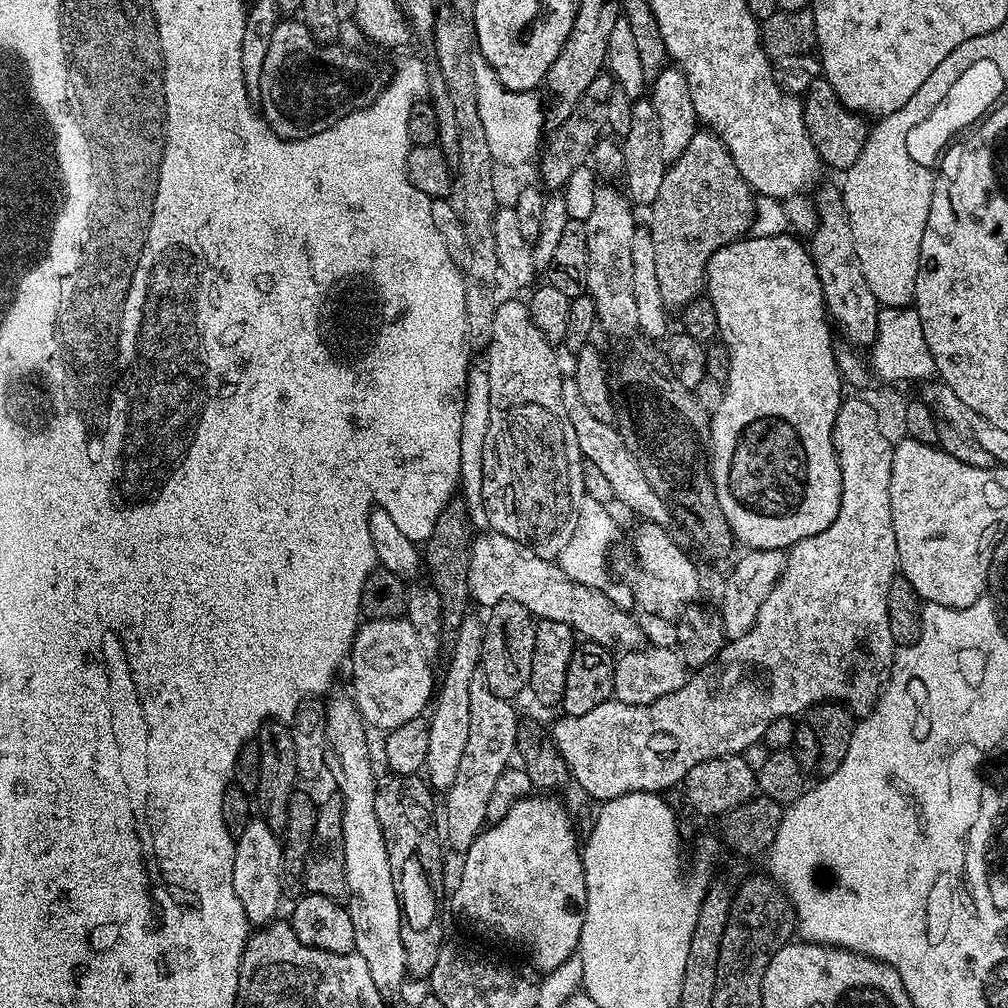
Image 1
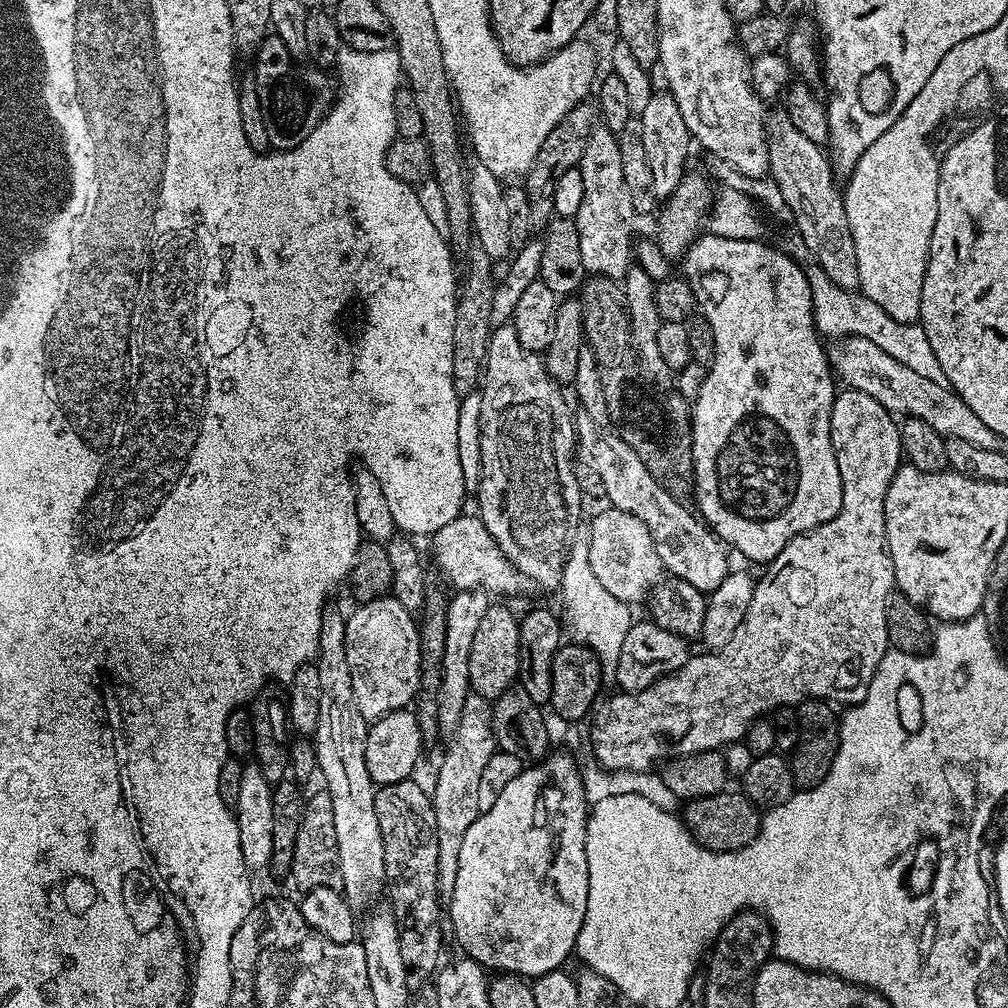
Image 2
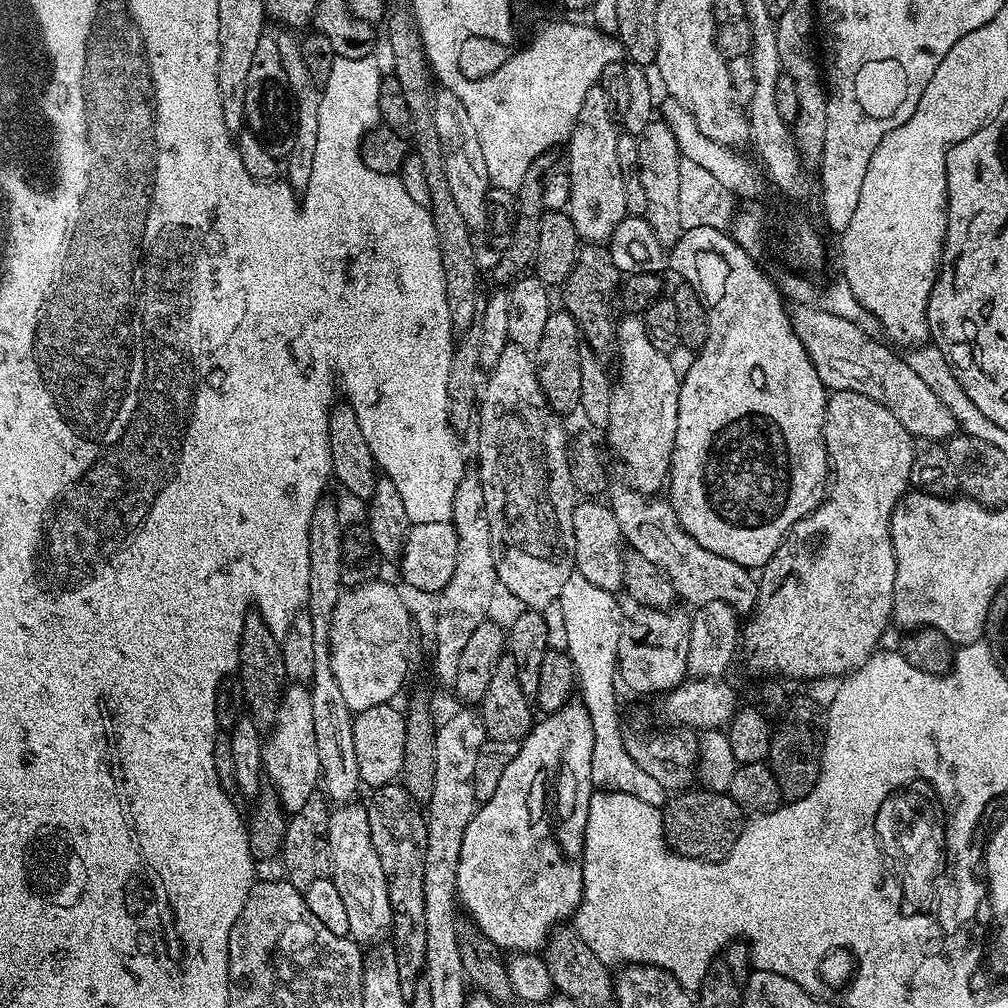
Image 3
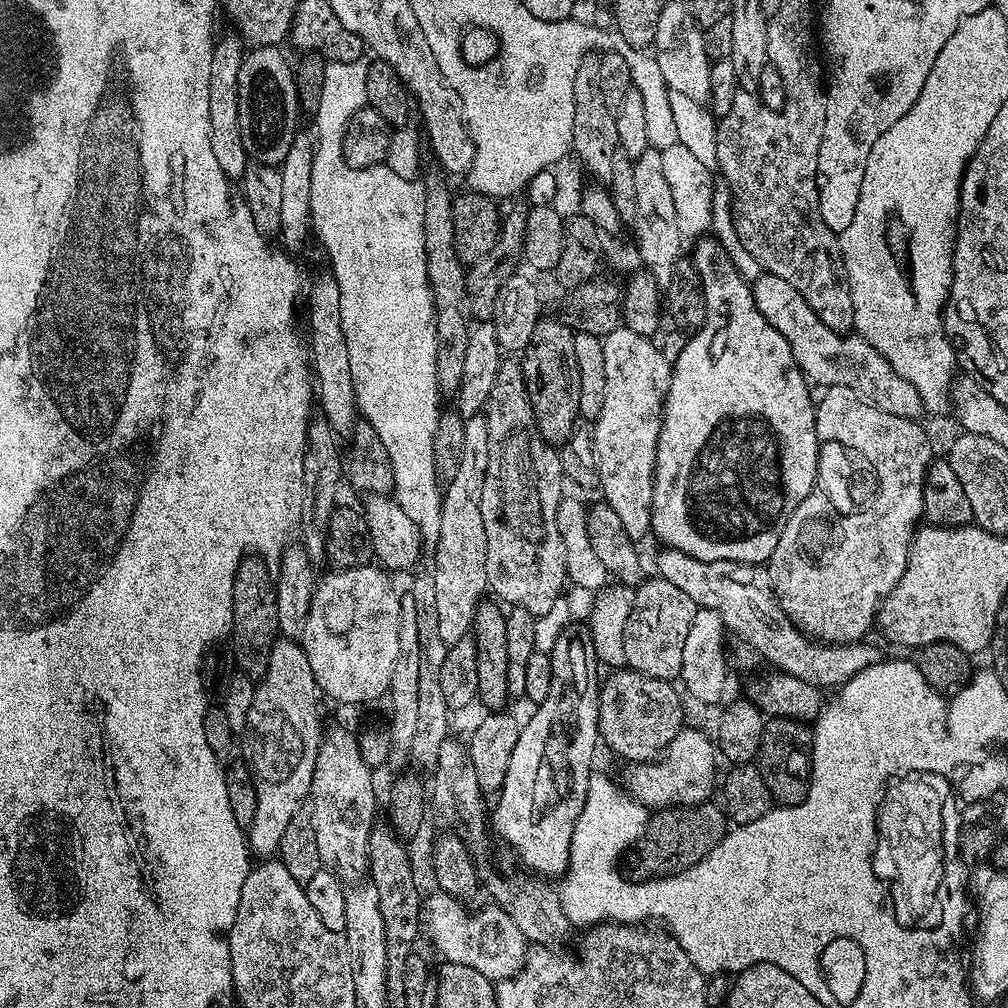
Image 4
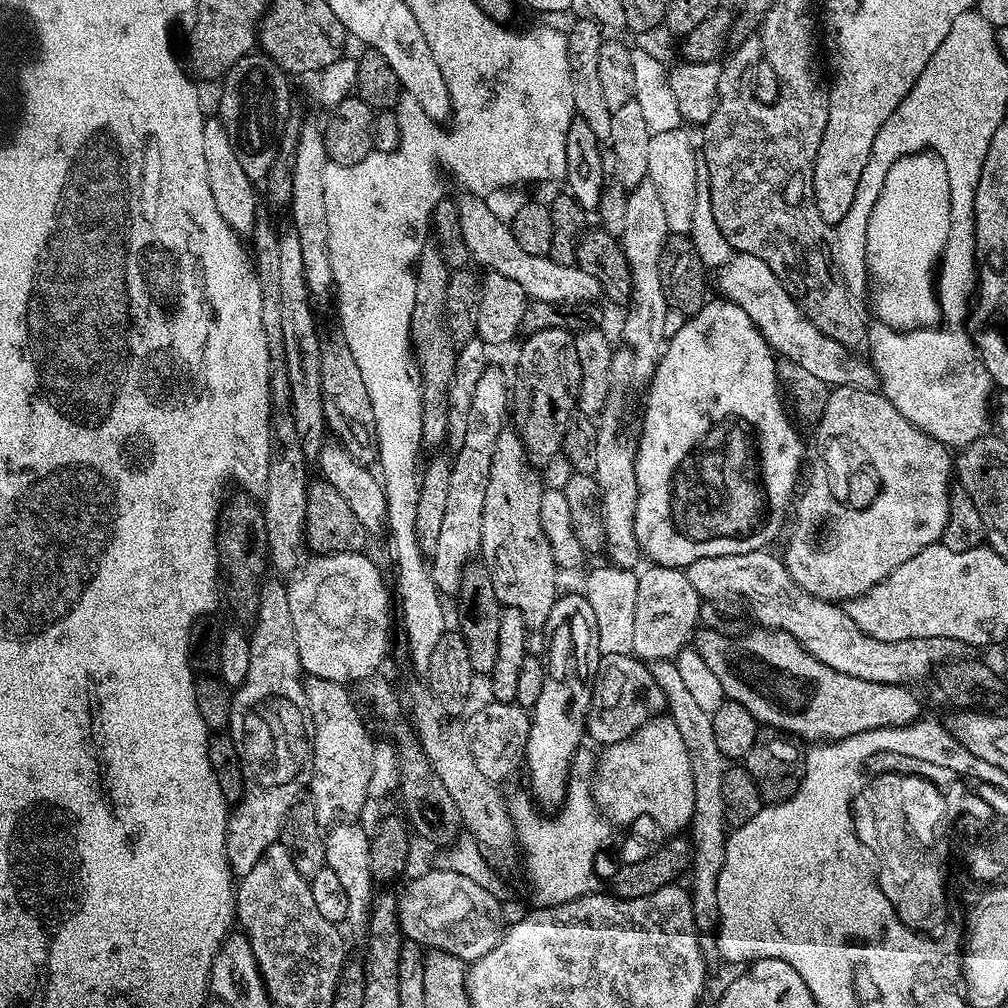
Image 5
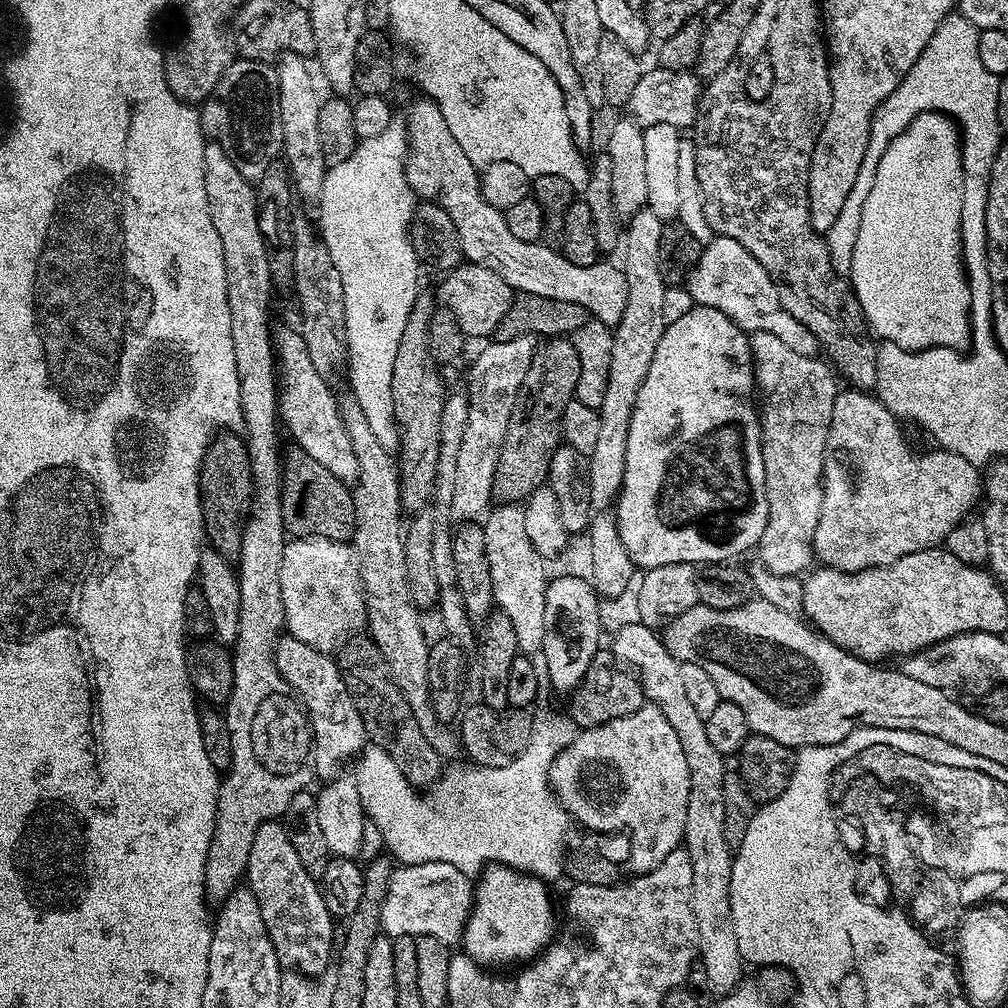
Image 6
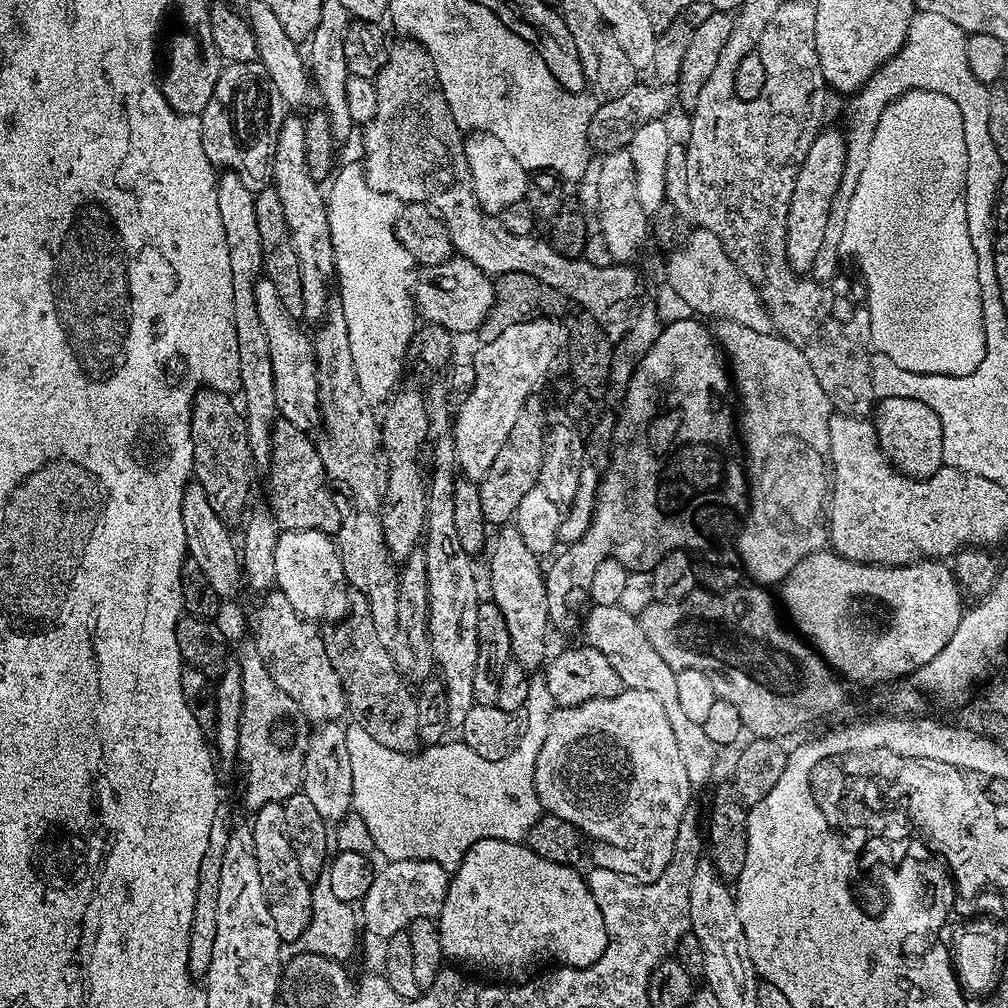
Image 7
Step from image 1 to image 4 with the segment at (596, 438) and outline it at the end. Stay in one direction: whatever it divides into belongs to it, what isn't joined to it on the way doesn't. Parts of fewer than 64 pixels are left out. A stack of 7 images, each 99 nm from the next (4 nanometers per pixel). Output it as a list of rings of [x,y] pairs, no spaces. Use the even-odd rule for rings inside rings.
[[[664,548],[656,556],[656,568],[659,579],[678,586],[697,606],[714,610],[722,618],[725,629],[738,639],[745,639],[754,646],[754,650],[761,656],[765,665],[773,669],[790,674],[802,682],[806,682],[821,690],[835,689],[850,678],[854,678],[862,670],[880,663],[882,653],[869,642],[855,644],[826,644],[809,638],[801,629],[792,623],[790,617],[782,610],[775,592],[772,591],[772,579],[768,576],[767,567],[758,564],[743,564],[733,560],[719,560],[718,562],[702,562],[698,558],[690,558],[690,554],[682,554],[673,548]]]

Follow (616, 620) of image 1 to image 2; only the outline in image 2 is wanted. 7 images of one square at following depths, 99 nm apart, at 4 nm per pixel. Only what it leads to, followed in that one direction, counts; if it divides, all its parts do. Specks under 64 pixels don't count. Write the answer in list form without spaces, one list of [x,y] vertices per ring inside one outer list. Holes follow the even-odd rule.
[[[462,514],[454,518],[454,522],[446,522],[442,530],[431,533],[432,560],[436,568],[453,584],[456,590],[480,590],[495,594],[497,597],[508,598],[515,592],[524,592],[530,588],[529,581],[524,575],[502,554],[498,542],[486,530],[486,526],[480,521],[479,515]]]

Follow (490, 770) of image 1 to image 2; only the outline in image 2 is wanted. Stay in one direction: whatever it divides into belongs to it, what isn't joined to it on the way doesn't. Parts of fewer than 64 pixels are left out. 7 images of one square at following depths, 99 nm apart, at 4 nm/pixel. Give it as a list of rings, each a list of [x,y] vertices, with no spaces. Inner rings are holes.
[[[469,694],[462,706],[462,714],[458,717],[458,726],[447,737],[448,749],[440,760],[440,769],[436,772],[436,785],[430,788],[434,822],[438,834],[438,890],[441,897],[451,896],[454,890],[454,878],[458,878],[458,853],[462,851],[462,838],[466,838],[466,830],[470,830],[470,822],[480,815],[478,810],[478,782],[482,778],[482,769],[496,751],[496,739],[492,729],[492,705],[485,696]]]

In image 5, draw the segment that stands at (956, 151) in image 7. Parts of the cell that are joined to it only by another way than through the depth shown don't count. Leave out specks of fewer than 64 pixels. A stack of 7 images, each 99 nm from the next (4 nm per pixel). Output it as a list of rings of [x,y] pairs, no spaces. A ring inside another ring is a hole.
[[[922,151],[911,152],[909,156],[898,158],[898,162],[894,162],[894,166],[890,166],[890,170],[886,174],[886,178],[882,182],[882,190],[878,194],[878,202],[874,202],[874,210],[870,210],[870,222],[866,226],[866,262],[868,263],[868,274],[871,283],[876,284],[876,293],[872,296],[872,308],[876,311],[876,316],[881,320],[885,329],[897,328],[900,332],[913,332],[919,328],[941,328],[942,330],[952,330],[953,324],[947,321],[944,313],[940,311],[940,298],[936,295],[936,280],[934,273],[938,268],[938,261],[944,254],[944,247],[948,241],[950,230],[950,178],[946,174],[946,166],[942,162],[942,158],[937,156],[935,152]]]

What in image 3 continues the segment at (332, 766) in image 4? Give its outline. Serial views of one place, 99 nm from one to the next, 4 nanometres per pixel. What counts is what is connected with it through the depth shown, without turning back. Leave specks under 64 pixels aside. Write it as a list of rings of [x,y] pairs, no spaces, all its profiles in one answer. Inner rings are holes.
[[[344,802],[328,813],[328,853],[332,871],[330,879],[338,886],[338,894],[346,905],[350,922],[348,936],[361,946],[372,944],[389,935],[392,926],[390,894],[386,874],[382,874],[382,862],[378,862],[378,850],[374,850],[370,838],[368,810],[363,803]]]

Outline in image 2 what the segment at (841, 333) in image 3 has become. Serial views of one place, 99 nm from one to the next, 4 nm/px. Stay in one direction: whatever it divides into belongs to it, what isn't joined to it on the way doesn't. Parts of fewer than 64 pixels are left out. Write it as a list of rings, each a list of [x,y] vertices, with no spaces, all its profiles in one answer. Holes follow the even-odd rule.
[[[846,336],[843,339],[837,339],[827,349],[829,365],[837,377],[849,388],[862,390],[862,394],[870,394],[874,402],[878,402],[887,412],[895,414],[897,417],[913,416],[922,418],[929,426],[934,426],[938,434],[945,438],[962,438],[962,442],[971,442],[974,446],[982,446],[982,450],[1001,451],[1005,447],[1005,440],[962,398],[953,392],[949,386],[940,386],[937,382],[930,382],[927,378],[922,378],[919,374],[914,374],[913,370],[898,362],[886,354],[881,347],[876,346],[866,337]],[[841,376],[841,377],[840,377]]]

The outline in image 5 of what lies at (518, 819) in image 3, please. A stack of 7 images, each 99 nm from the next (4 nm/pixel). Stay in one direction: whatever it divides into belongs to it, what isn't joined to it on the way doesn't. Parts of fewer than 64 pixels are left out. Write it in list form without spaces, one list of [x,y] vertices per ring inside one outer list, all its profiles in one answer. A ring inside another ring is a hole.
[[[579,591],[569,596],[557,595],[546,632],[549,632],[546,675],[542,695],[530,712],[532,725],[524,754],[531,795],[541,805],[559,806],[568,795],[571,764],[577,759],[578,749],[586,736],[586,717],[592,707],[594,669],[598,664],[598,623],[586,596]]]

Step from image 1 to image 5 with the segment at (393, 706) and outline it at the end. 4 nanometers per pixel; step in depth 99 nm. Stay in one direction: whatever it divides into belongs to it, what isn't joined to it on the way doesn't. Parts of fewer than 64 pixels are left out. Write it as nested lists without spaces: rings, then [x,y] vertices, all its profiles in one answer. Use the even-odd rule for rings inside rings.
[[[368,554],[313,555],[301,563],[286,587],[300,666],[305,673],[352,686],[381,671],[388,656],[392,612],[388,609],[384,576]]]

